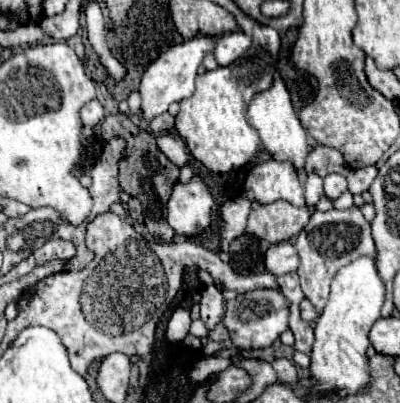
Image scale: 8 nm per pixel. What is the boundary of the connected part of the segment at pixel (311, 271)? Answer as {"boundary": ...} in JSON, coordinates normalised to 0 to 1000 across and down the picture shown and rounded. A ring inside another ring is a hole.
{"boundary":[[[893,511],[873,521],[823,521],[823,526],[798,526],[788,521],[778,531],[773,556],[748,576],[738,591],[738,615],[748,630],[748,665],[743,685],[753,695],[753,720],[763,739],[788,759],[793,779],[808,774],[818,739],[823,739],[823,710],[848,675],[848,665],[878,655],[883,645],[903,635],[938,640],[938,600],[928,591],[928,561],[903,531]]]}

